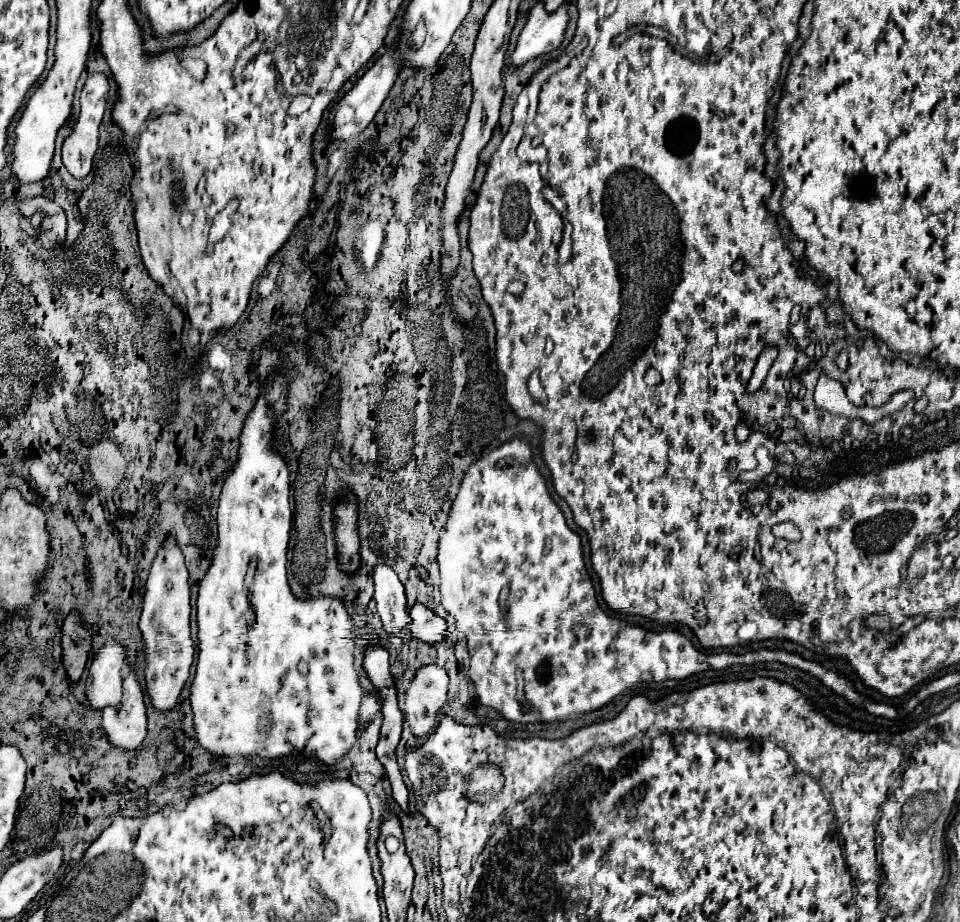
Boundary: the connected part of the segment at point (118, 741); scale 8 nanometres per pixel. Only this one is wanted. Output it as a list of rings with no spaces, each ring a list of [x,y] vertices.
[[[130,670],[128,676],[124,678],[124,694],[122,694],[122,700],[118,706],[108,706],[104,708],[104,730],[110,738],[110,742],[118,748],[124,748],[124,750],[136,750],[142,740],[146,738],[146,702],[144,702],[144,690],[142,690],[142,684],[138,682],[136,674]]]

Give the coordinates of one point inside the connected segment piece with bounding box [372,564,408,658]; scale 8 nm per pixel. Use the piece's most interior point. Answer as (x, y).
(390, 600)

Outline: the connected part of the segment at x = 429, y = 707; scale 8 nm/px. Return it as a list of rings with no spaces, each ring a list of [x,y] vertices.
[[[436,664],[418,668],[406,692],[404,716],[416,736],[426,736],[448,696],[448,674]]]

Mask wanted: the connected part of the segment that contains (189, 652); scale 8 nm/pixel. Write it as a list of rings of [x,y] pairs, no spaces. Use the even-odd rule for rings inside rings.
[[[168,536],[162,542],[152,562],[140,630],[146,642],[146,692],[152,698],[154,708],[166,712],[176,704],[188,680],[188,668],[192,666],[194,656],[194,642],[190,638],[190,574],[174,536]]]

